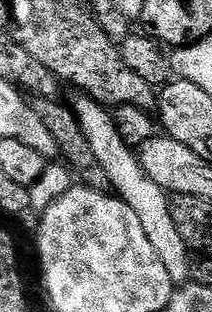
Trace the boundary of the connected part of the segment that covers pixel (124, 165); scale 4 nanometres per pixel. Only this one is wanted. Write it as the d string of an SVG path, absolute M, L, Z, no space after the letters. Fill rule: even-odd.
M79 92L76 98L69 102L74 110L77 120L81 124L81 132L85 132L85 140L89 140L89 148L93 148L93 156L98 169L105 172L106 185L118 196L118 198L133 208L137 214L146 238L157 252L158 259L169 272L169 277L174 284L187 284L191 282L191 259L193 251L181 240L181 232L177 232L177 224L173 224L171 215L171 198L167 191L162 190L157 184L147 179L147 173L141 168L139 157L132 147L121 140L117 133L115 115L106 106L102 106L97 100L93 100L88 94Z

